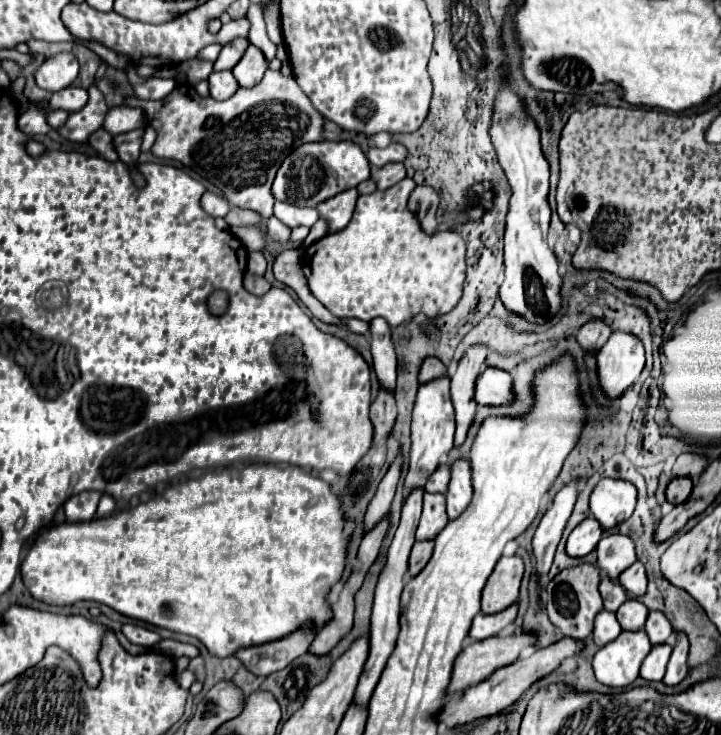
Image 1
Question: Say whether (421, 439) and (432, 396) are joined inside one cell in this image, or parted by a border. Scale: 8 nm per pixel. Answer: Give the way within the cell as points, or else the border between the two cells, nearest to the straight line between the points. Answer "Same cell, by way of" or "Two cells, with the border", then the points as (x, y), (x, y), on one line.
Same cell, by way of (427, 430)

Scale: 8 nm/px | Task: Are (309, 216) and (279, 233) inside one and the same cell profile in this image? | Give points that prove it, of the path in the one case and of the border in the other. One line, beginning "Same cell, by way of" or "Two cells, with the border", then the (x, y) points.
Two cells, with the border (273, 216), (276, 217), (279, 221), (281, 221), (284, 225), (287, 225), (289, 228), (292, 228)

